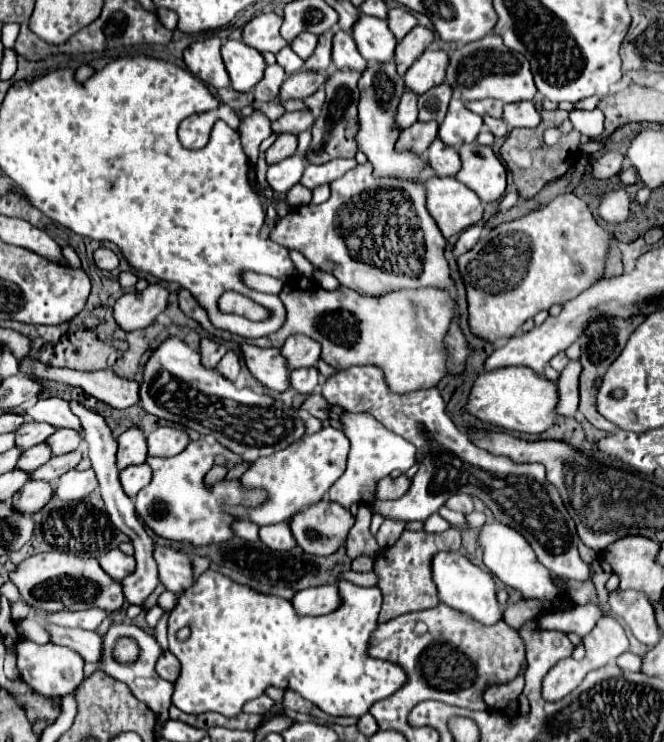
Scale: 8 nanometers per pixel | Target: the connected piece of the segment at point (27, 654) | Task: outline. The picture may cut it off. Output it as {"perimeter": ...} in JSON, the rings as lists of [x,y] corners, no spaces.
{"perimeter":[[[19,639],[15,643],[17,647],[17,667],[21,671],[21,679],[37,693],[41,695],[51,695],[51,697],[63,697],[67,693],[71,693],[79,681],[83,681],[83,665],[85,661],[69,647],[61,647],[55,643],[33,643],[33,641],[23,641]]]}

